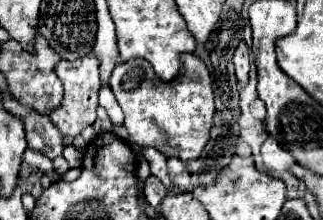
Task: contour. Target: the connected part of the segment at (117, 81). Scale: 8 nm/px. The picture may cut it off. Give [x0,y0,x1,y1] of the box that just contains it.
[110,55,214,163]

